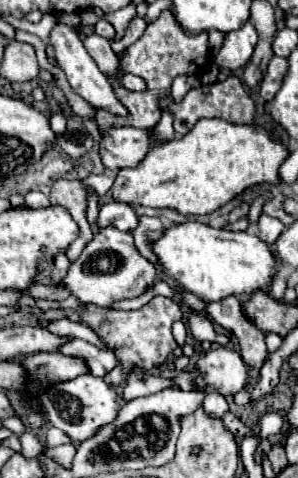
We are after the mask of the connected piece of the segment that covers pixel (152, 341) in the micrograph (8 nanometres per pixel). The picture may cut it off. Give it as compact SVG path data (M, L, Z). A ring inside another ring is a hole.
M155 296L149 304L145 304L139 310L113 310L113 308L99 308L97 304L87 304L81 308L81 322L89 326L101 340L103 344L115 352L119 360L119 368L115 372L107 372L103 380L107 386L123 386L123 376L131 372L131 368L139 370L153 370L167 362L171 352L175 350L175 338L171 334L171 326L175 320L181 320L181 306L163 296ZM105 326L105 334L103 334Z

